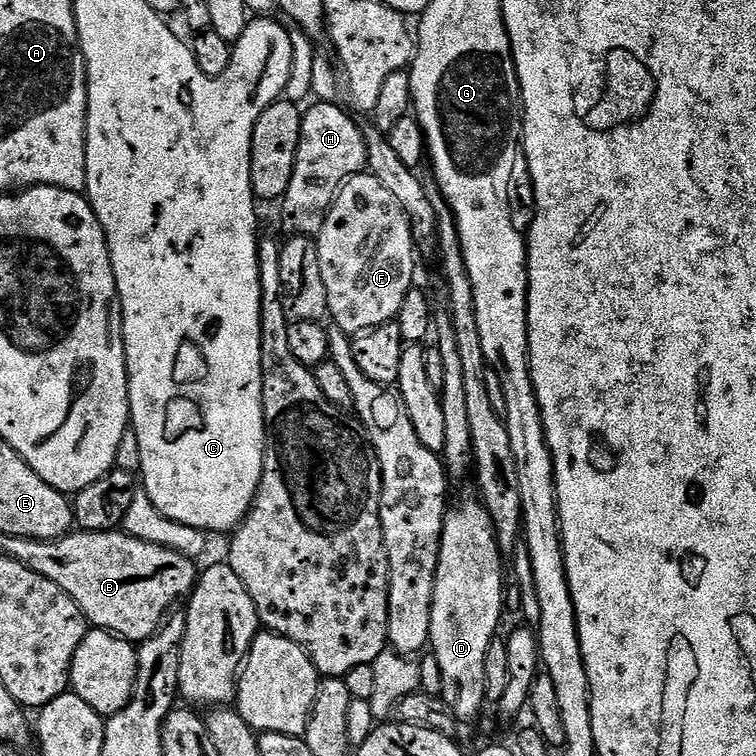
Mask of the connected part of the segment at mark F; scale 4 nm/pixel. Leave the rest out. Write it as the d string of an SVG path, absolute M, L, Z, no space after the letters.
M370 174L351 176L340 188L332 209L328 212L326 222L320 235L315 237L318 250L318 266L322 266L322 282L326 282L328 299L328 316L331 323L343 332L355 334L369 332L383 324L393 323L402 306L402 298L414 286L416 276L416 255L418 249L412 242L410 222L394 202L393 196Z

